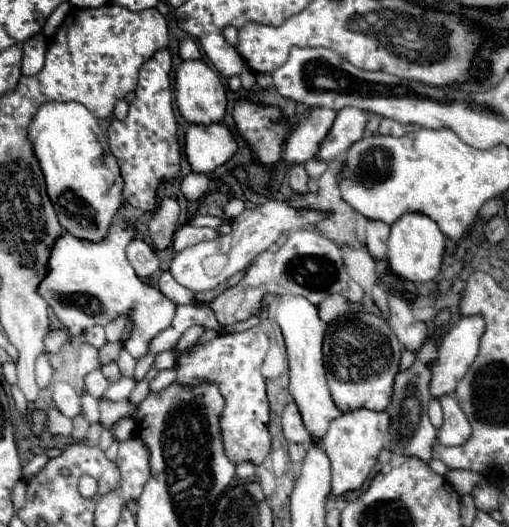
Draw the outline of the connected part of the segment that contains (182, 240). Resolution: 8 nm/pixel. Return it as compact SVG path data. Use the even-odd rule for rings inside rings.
M185 224L185 226L181 226L181 228L175 232L173 250L175 250L175 252L181 252L181 250L187 248L187 246L193 246L193 244L199 244L199 242L205 242L205 240L215 240L215 238L219 238L219 236L221 236L221 234L219 234L215 228L197 228L197 226Z

